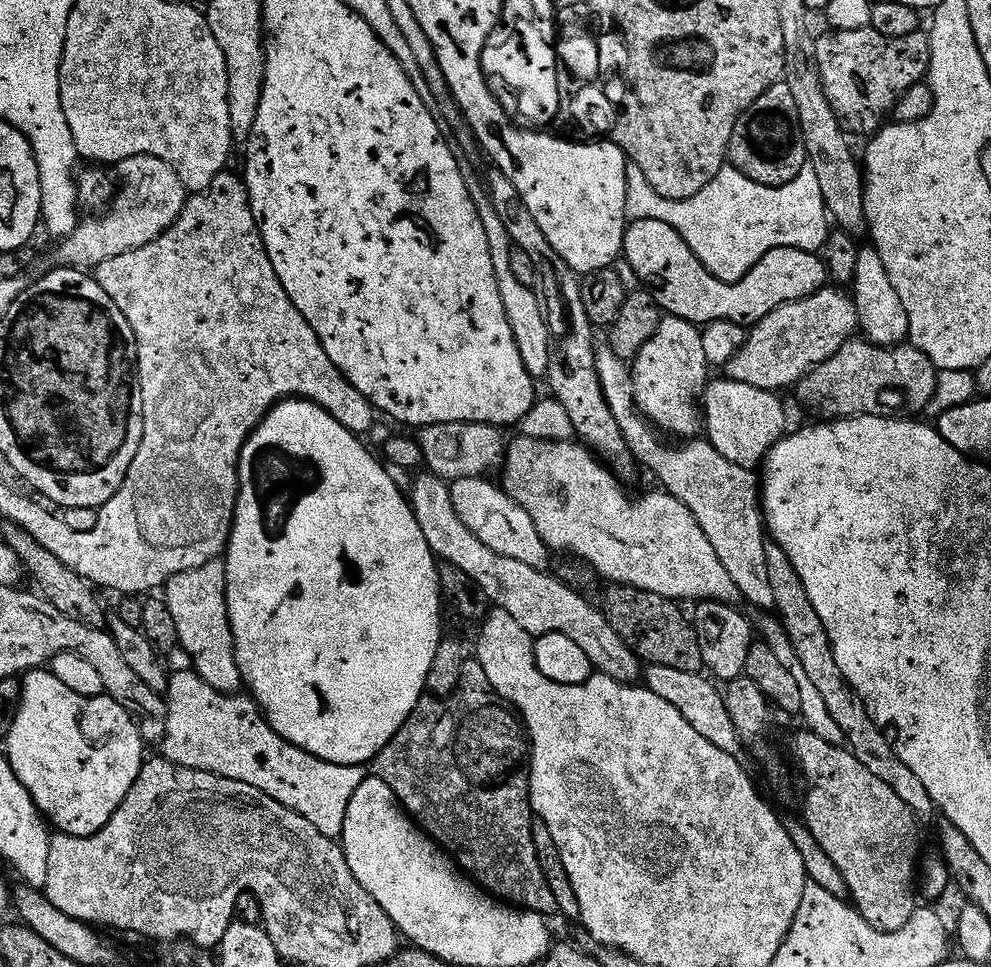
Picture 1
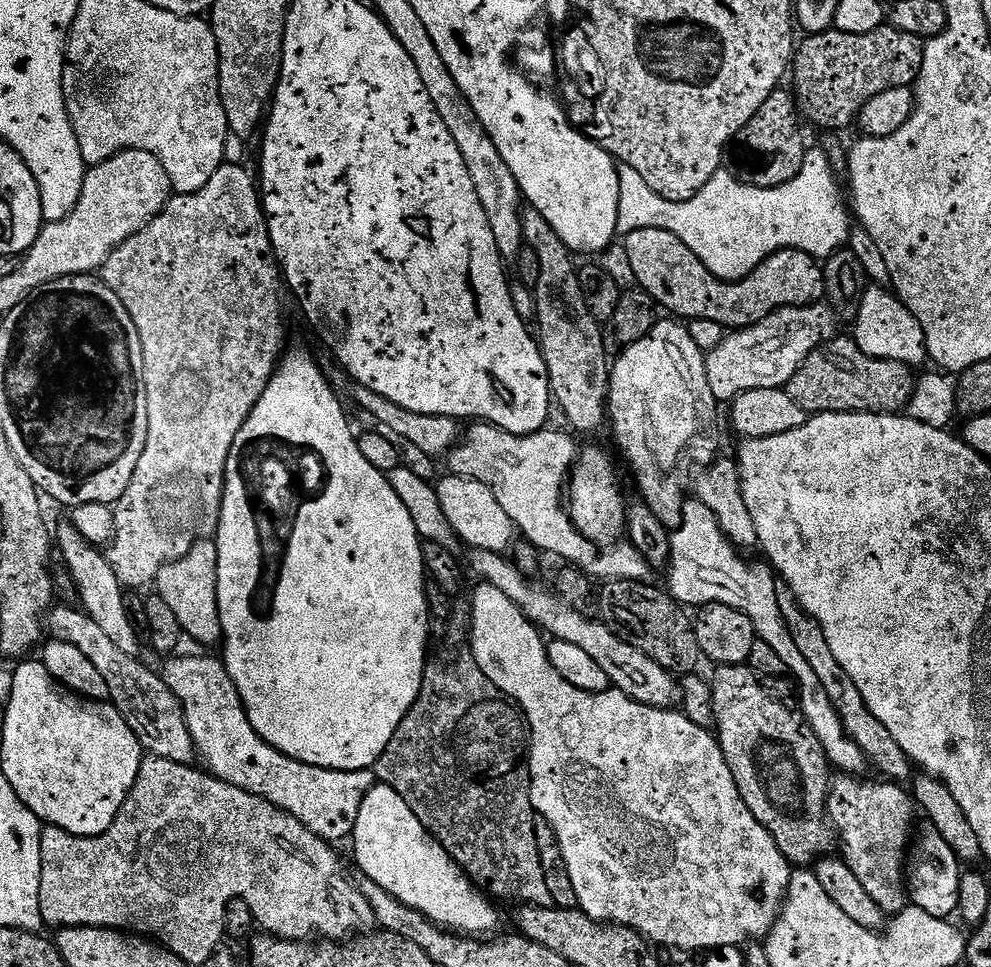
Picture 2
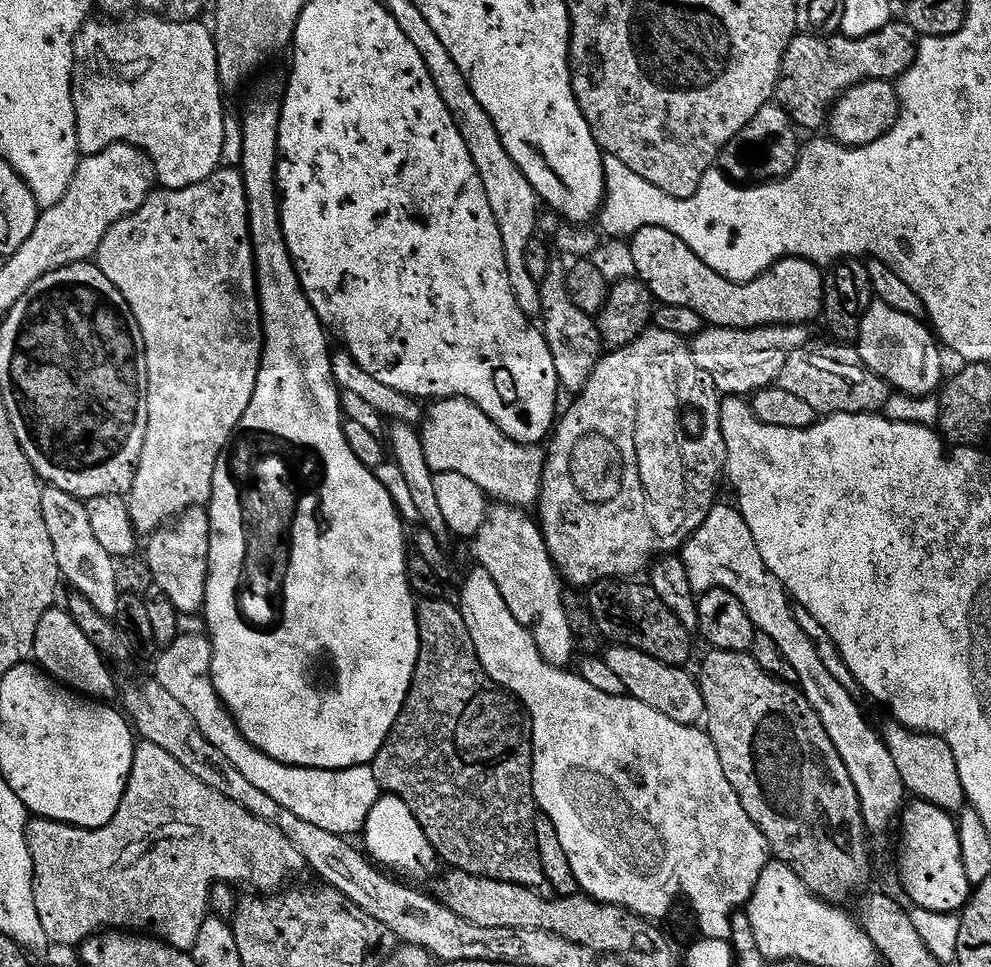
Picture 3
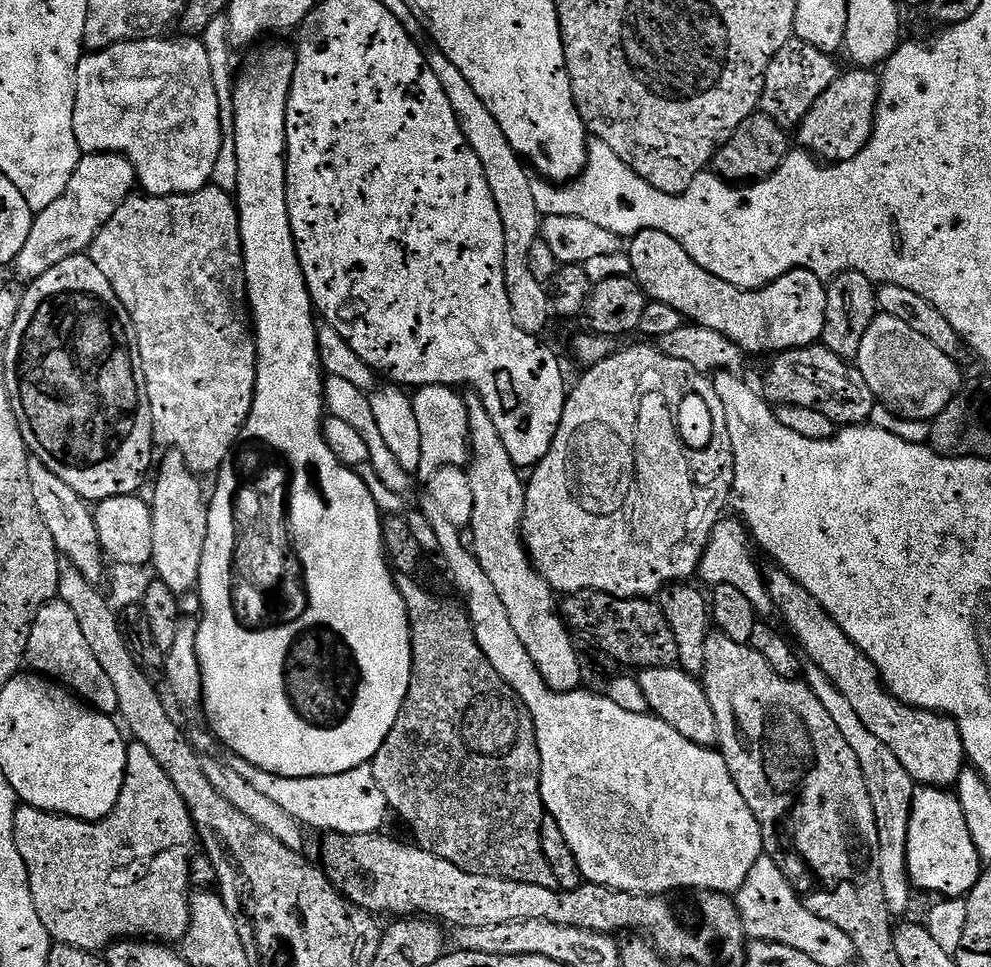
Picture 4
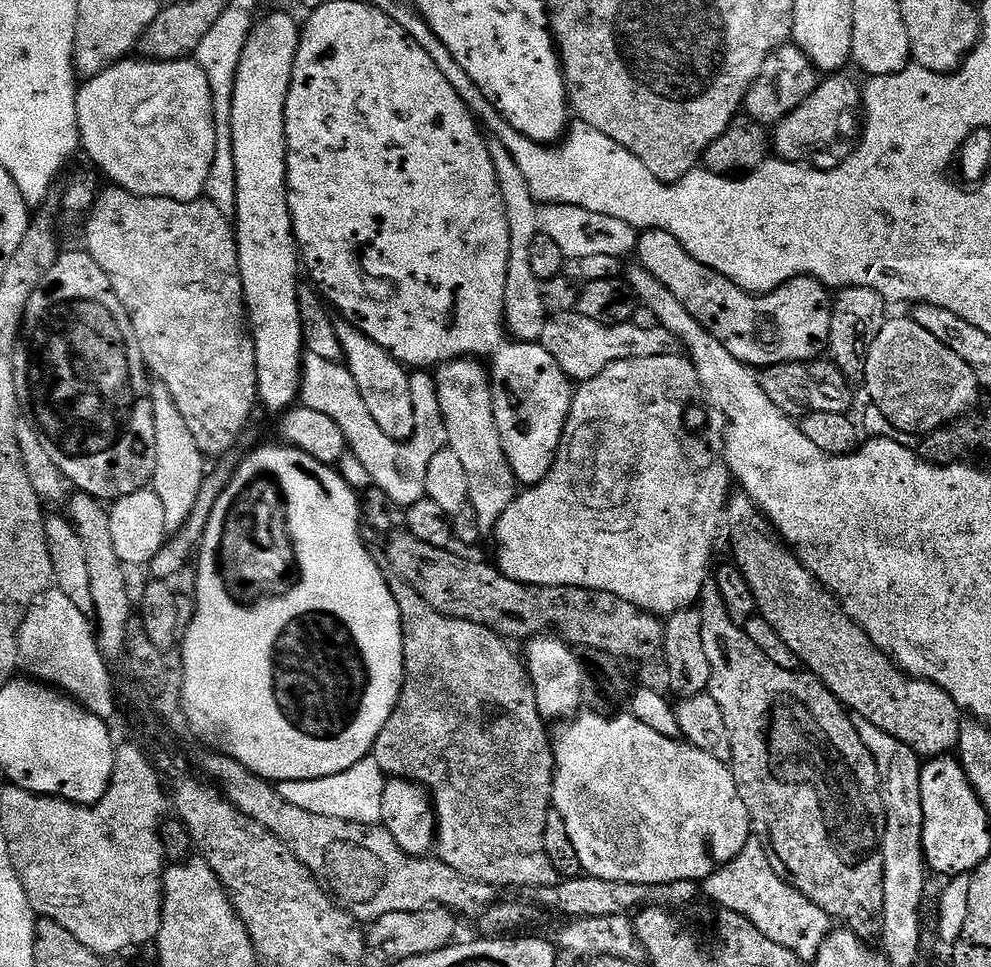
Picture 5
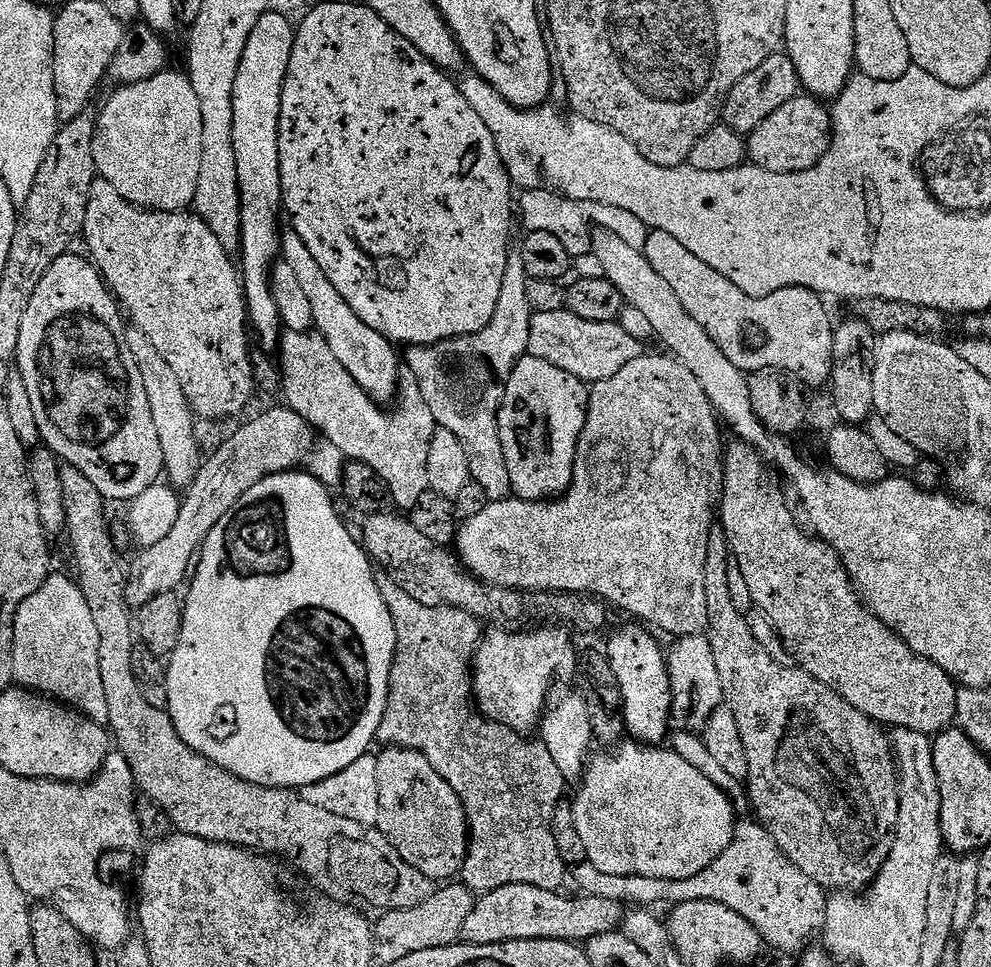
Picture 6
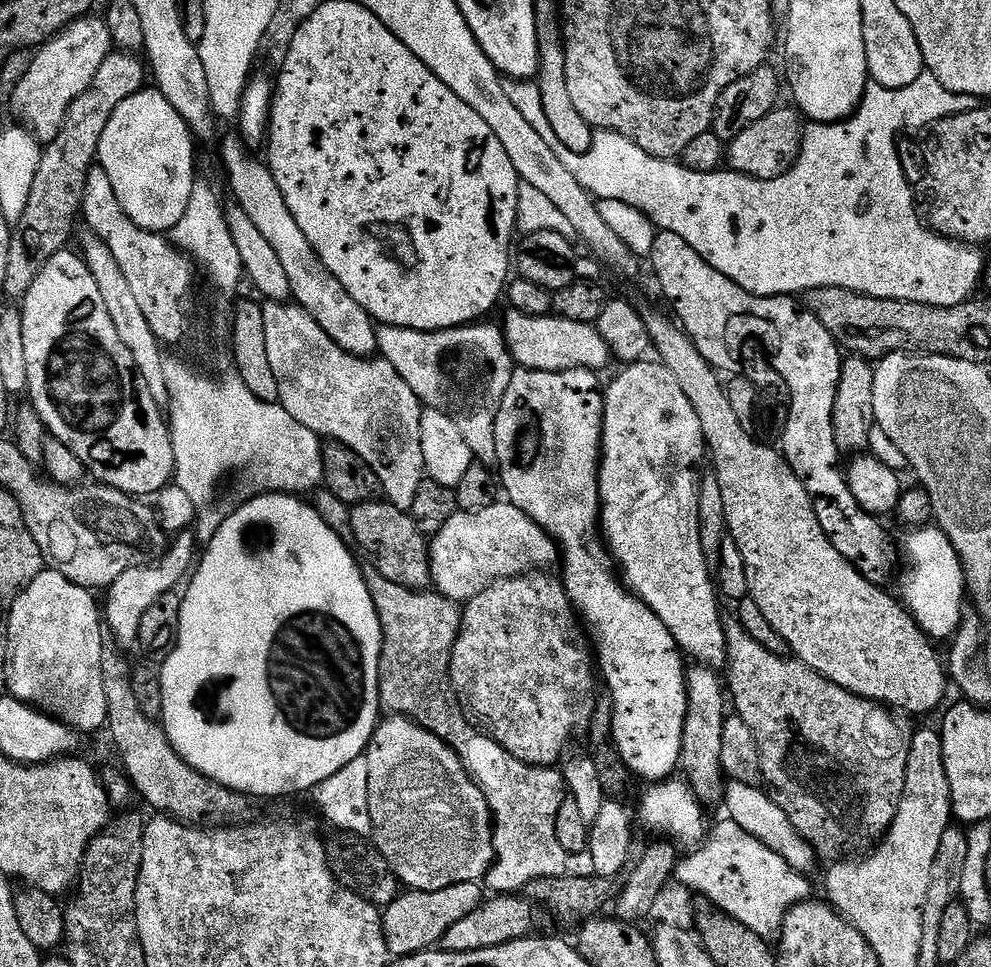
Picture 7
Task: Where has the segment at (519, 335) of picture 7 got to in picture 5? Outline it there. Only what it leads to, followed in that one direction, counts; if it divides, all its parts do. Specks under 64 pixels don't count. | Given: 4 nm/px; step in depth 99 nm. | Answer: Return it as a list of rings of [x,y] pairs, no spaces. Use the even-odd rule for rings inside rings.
[[[558,312],[546,322],[538,341],[558,362],[560,369],[573,382],[583,382],[602,374],[614,362],[634,358],[658,358],[681,355],[679,337],[670,330],[657,326],[654,330],[641,330],[632,323],[603,324],[594,318],[581,316],[579,312]]]

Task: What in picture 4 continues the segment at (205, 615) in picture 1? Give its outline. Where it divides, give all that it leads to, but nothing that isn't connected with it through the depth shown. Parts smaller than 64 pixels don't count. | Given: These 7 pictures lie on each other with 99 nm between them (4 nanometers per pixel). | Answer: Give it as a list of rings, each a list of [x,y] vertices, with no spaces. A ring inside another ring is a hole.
[[[168,450],[164,461],[159,461],[155,473],[156,485],[152,488],[150,505],[154,526],[154,546],[151,564],[156,568],[157,577],[170,590],[185,594],[200,583],[202,550],[206,546],[208,529],[209,497],[206,488],[199,484],[197,473],[188,467],[186,458],[178,450]]]

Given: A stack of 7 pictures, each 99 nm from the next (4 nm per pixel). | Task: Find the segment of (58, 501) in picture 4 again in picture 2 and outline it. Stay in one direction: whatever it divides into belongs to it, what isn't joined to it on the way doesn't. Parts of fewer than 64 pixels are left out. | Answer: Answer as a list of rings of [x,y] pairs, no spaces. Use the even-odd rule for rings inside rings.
[[[65,520],[57,529],[55,527],[54,540],[57,551],[59,555],[61,552],[65,562],[63,565],[76,584],[76,594],[77,597],[80,596],[79,603],[83,611],[94,619],[94,622],[104,631],[106,638],[109,638],[114,646],[118,646],[118,650],[137,657],[140,654],[142,638],[140,633],[134,630],[133,623],[126,615],[124,587],[114,573],[113,567],[110,566],[107,555],[84,538],[70,520]]]

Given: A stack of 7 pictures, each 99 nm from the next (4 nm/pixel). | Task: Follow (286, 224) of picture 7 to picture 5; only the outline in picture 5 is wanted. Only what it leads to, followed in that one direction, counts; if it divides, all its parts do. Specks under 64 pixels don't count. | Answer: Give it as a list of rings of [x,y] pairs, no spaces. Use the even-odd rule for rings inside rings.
[[[340,322],[336,330],[344,351],[343,363],[354,382],[358,382],[358,394],[362,394],[362,402],[366,402],[366,410],[370,410],[374,422],[378,422],[382,434],[401,442],[411,440],[417,430],[418,419],[416,400],[412,397],[412,380],[408,377],[409,369],[398,363],[385,348],[378,346],[378,342],[366,338],[366,334],[362,334],[362,330],[354,325]]]

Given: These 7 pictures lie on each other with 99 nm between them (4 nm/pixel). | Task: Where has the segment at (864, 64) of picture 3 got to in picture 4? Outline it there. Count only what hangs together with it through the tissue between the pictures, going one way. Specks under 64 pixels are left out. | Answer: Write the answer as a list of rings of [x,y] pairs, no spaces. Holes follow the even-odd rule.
[[[790,39],[778,54],[770,62],[764,79],[764,89],[760,95],[759,111],[764,112],[774,122],[778,122],[785,130],[795,129],[810,114],[810,106],[830,90],[830,82],[840,77],[841,69],[831,55],[818,46],[810,46],[810,42],[802,42],[798,39]]]

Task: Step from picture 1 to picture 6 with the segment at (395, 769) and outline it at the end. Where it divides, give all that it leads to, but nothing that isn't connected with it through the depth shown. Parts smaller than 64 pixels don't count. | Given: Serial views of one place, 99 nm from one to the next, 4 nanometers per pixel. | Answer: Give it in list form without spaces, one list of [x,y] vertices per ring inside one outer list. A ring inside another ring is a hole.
[[[389,583],[381,587],[384,601],[387,603],[390,618],[396,631],[396,653],[392,659],[388,672],[388,705],[384,708],[384,717],[380,720],[380,729],[375,729],[374,736],[381,745],[394,748],[409,748],[415,752],[421,752],[450,782],[452,789],[458,794],[458,798],[464,807],[464,817],[468,820],[468,856],[464,859],[464,866],[460,869],[458,876],[465,888],[476,894],[493,892],[502,886],[511,884],[525,884],[526,886],[538,886],[542,890],[551,892],[563,889],[566,884],[566,861],[558,854],[558,846],[554,846],[554,834],[552,833],[552,815],[554,810],[565,799],[564,787],[566,781],[558,766],[554,766],[554,758],[550,758],[550,750],[546,750],[543,742],[527,744],[523,735],[511,732],[506,726],[493,724],[479,711],[474,710],[474,697],[472,694],[472,657],[476,655],[476,645],[482,639],[481,625],[470,614],[466,614],[457,608],[435,608],[434,606],[422,606],[422,602],[414,602],[406,590],[402,590],[397,584]]]

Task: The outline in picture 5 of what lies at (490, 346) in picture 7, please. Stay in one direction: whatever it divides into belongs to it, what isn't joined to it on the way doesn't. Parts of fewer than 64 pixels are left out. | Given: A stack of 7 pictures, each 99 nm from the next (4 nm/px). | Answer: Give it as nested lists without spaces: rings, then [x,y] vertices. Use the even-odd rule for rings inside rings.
[[[498,142],[489,143],[488,149],[490,158],[494,162],[502,202],[506,206],[506,218],[510,222],[510,262],[506,274],[504,323],[511,339],[536,342],[539,341],[542,330],[550,318],[546,310],[546,302],[542,302],[542,282],[530,266],[530,245],[538,235],[538,223],[535,218],[538,205],[536,199],[530,194],[530,186],[526,186],[526,178],[523,177],[522,170],[518,170],[518,162],[510,158],[510,150],[506,150],[506,146]],[[479,359],[447,360],[435,369],[436,404],[440,407],[439,419],[448,431],[447,447],[458,454],[466,469],[466,482],[470,482],[468,502],[476,512],[484,530],[495,529],[502,514],[516,501],[518,481],[504,453],[504,443],[498,434],[492,401],[492,377]]]

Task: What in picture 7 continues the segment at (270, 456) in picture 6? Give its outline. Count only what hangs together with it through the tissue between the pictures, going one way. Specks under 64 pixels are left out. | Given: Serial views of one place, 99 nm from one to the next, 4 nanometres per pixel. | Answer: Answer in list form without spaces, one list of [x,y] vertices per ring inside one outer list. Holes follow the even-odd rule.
[[[187,530],[179,533],[173,540],[176,541],[173,544],[171,541],[170,547],[163,553],[162,558],[126,570],[106,589],[105,596],[108,597],[102,600],[102,616],[106,621],[106,628],[111,639],[121,649],[128,650],[131,644],[135,645],[139,641],[142,618],[146,615],[150,602],[155,602],[157,598],[162,598],[162,594],[173,591],[177,587],[176,583],[180,579],[183,581],[186,573],[193,567],[192,551],[197,551],[198,548],[195,535]]]

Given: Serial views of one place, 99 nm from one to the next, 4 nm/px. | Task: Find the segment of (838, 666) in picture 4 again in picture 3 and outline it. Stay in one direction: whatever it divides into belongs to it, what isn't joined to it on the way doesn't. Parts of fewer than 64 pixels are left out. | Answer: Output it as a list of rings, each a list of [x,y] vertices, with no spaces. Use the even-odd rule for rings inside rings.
[[[888,722],[882,728],[882,735],[885,746],[890,750],[890,758],[894,758],[894,766],[898,766],[898,774],[902,774],[905,793],[946,812],[959,814],[965,811],[966,797],[962,778],[958,774],[958,762],[954,762],[954,754],[943,736],[914,732],[895,722]]]

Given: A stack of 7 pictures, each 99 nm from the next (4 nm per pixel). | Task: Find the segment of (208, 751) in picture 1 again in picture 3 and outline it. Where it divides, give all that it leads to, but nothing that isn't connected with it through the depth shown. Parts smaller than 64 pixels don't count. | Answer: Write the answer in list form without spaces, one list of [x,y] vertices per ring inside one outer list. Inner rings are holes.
[[[181,634],[176,641],[167,645],[164,652],[156,660],[154,679],[194,718],[194,722],[206,734],[206,738],[234,766],[238,766],[249,782],[254,782],[258,790],[270,794],[278,806],[286,806],[293,814],[298,814],[306,822],[318,826],[321,830],[330,830],[330,834],[338,834],[352,838],[363,833],[364,823],[374,806],[380,801],[382,789],[376,771],[367,764],[359,764],[356,768],[293,768],[291,764],[283,764],[270,758],[262,750],[258,750],[240,733],[235,718],[224,704],[224,699],[216,689],[212,680],[212,641],[207,635],[187,636]]]

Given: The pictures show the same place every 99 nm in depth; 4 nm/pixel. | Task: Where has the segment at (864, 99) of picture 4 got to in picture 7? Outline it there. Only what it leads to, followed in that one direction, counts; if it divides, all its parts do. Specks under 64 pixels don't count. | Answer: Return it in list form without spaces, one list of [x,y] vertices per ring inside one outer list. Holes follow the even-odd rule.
[[[777,106],[766,118],[758,118],[754,126],[746,126],[738,138],[730,141],[726,148],[726,164],[731,171],[755,180],[773,180],[792,169],[800,153],[805,125],[800,124],[802,116],[795,107],[784,107]]]

